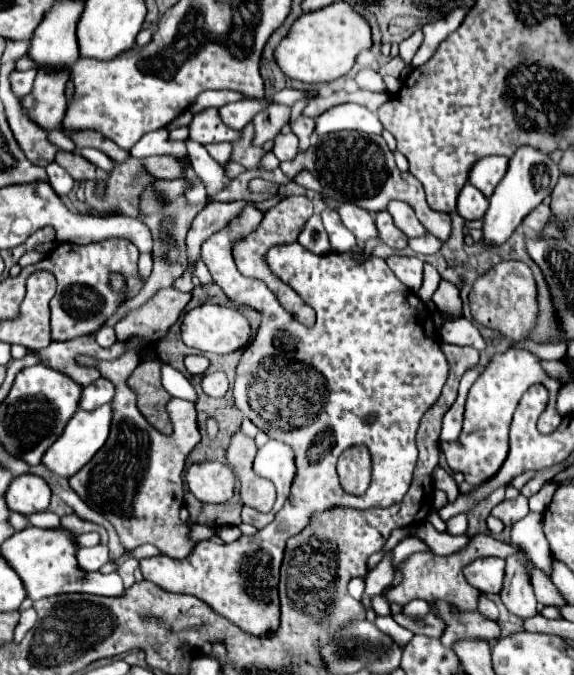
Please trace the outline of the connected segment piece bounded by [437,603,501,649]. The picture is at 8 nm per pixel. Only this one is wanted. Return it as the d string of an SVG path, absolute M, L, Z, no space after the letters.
M439 603L439 617L445 619L447 631L441 637L441 643L449 649L453 649L455 643L467 641L467 639L483 639L483 641L495 641L501 635L501 627L483 617L481 613L459 613L457 609L449 611L447 603Z

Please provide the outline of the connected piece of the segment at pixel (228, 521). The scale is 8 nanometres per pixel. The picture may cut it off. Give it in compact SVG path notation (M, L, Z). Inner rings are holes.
M239 484L236 485L233 497L225 503L203 503L195 499L193 495L185 493L185 507L189 509L189 521L201 523L207 527L221 527L221 525L239 525L241 523L241 503L239 496Z

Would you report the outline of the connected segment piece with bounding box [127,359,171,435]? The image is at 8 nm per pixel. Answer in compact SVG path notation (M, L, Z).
M159 359L141 363L133 375L127 379L127 385L137 393L137 407L143 417L163 435L171 433L171 421L165 411L165 403L171 395L161 385Z

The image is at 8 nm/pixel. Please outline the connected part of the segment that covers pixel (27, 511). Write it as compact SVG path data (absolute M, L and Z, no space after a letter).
M37 475L15 477L9 485L9 491L5 493L7 507L25 517L45 511L49 505L49 499L51 499L51 489Z

